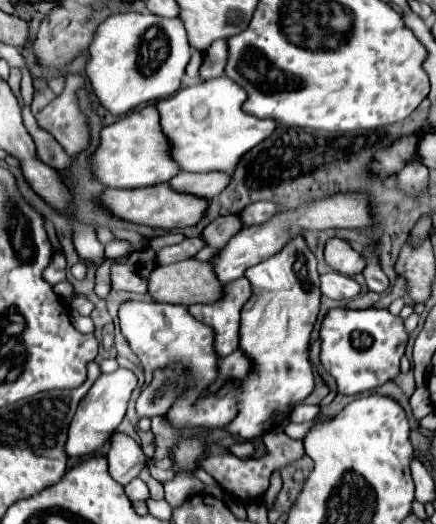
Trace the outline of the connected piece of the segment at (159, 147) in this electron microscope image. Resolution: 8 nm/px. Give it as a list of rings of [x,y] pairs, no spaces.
[[[152,105],[142,111],[134,111],[124,119],[104,127],[100,131],[100,143],[90,157],[90,171],[94,179],[112,189],[136,189],[170,181],[180,173],[178,165],[170,159],[170,147],[160,131],[158,113]]]

